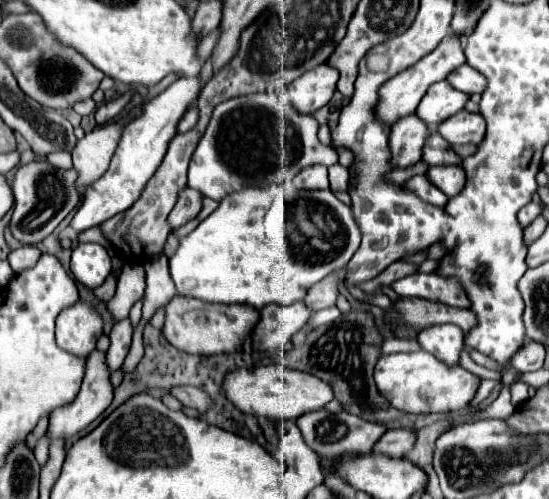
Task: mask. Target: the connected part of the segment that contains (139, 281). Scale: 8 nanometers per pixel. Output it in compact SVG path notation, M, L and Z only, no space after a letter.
M125 264L119 276L117 292L115 296L107 302L111 314L115 320L123 320L129 316L131 306L143 298L145 292L145 270L141 264Z

